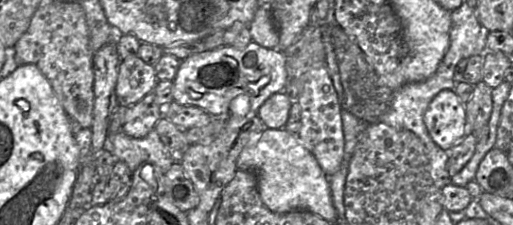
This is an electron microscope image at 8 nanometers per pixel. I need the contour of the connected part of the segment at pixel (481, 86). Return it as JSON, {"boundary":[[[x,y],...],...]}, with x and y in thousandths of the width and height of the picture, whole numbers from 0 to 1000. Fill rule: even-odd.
{"boundary":[[[942,356],[924,378],[924,409],[908,489],[908,600],[951,551],[959,480],[959,400]]]}

